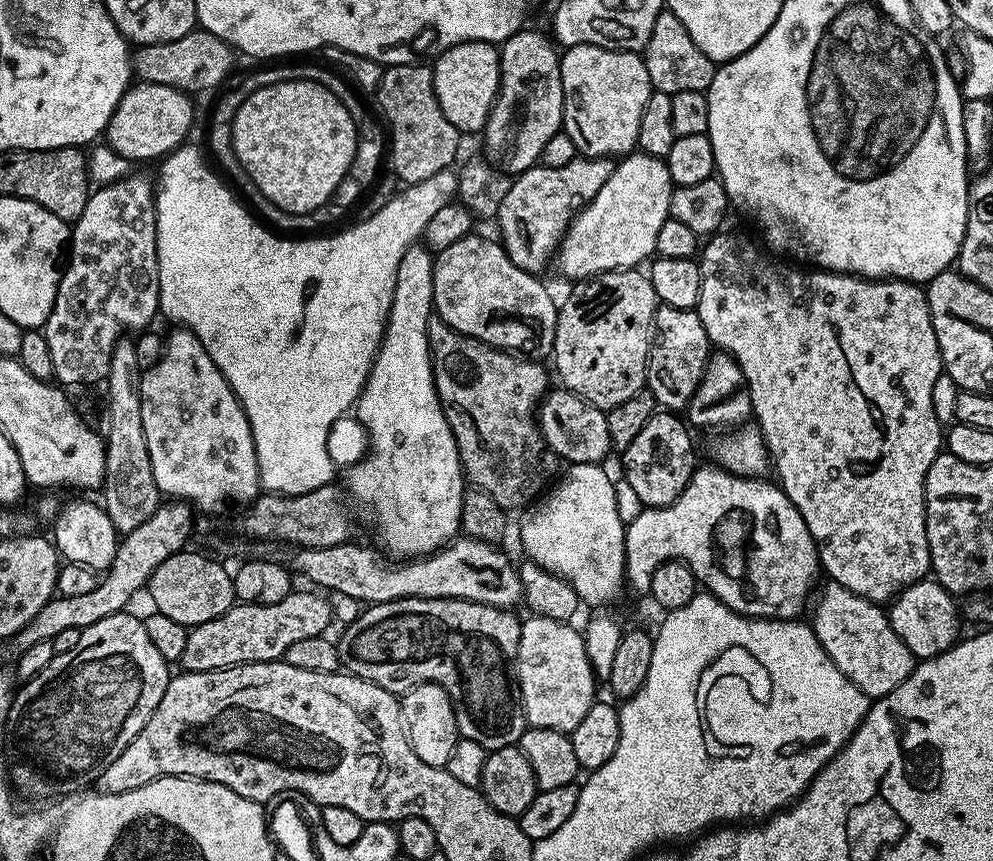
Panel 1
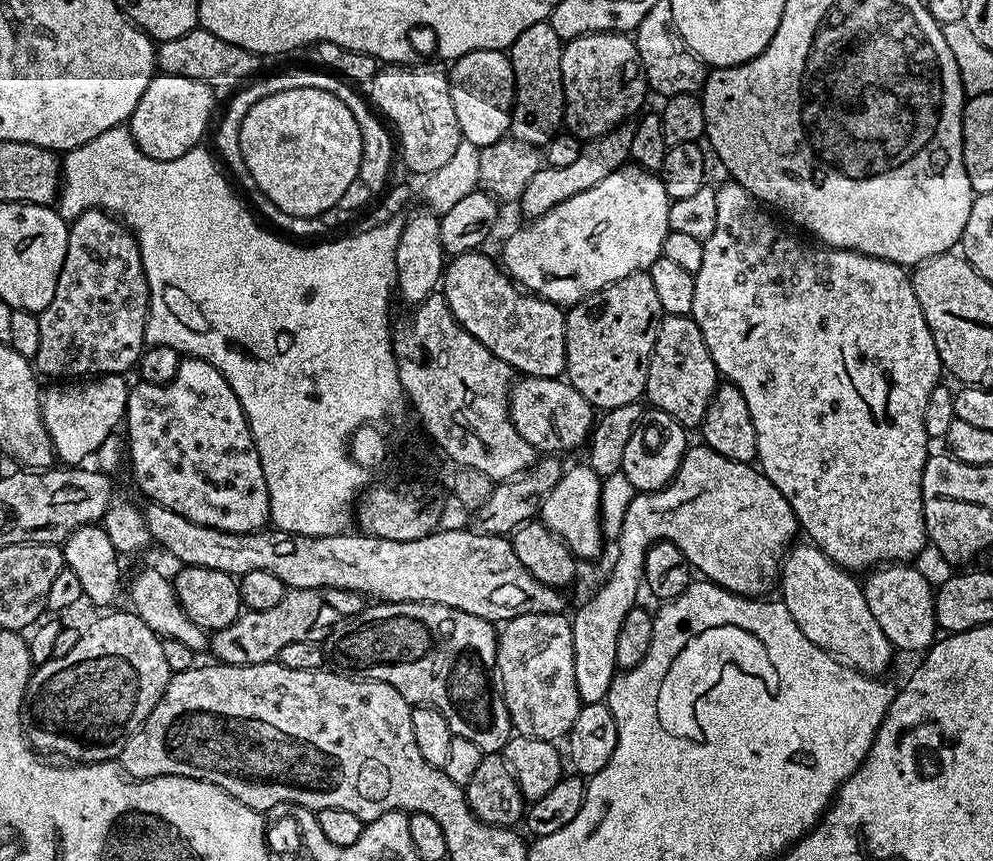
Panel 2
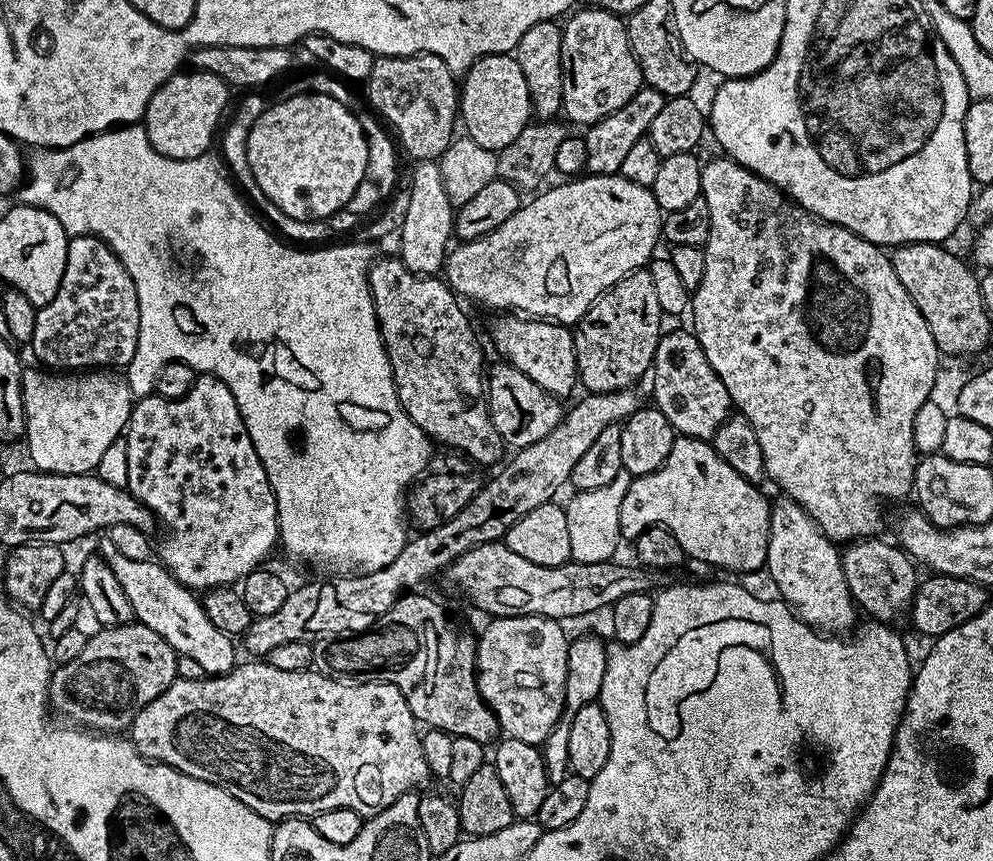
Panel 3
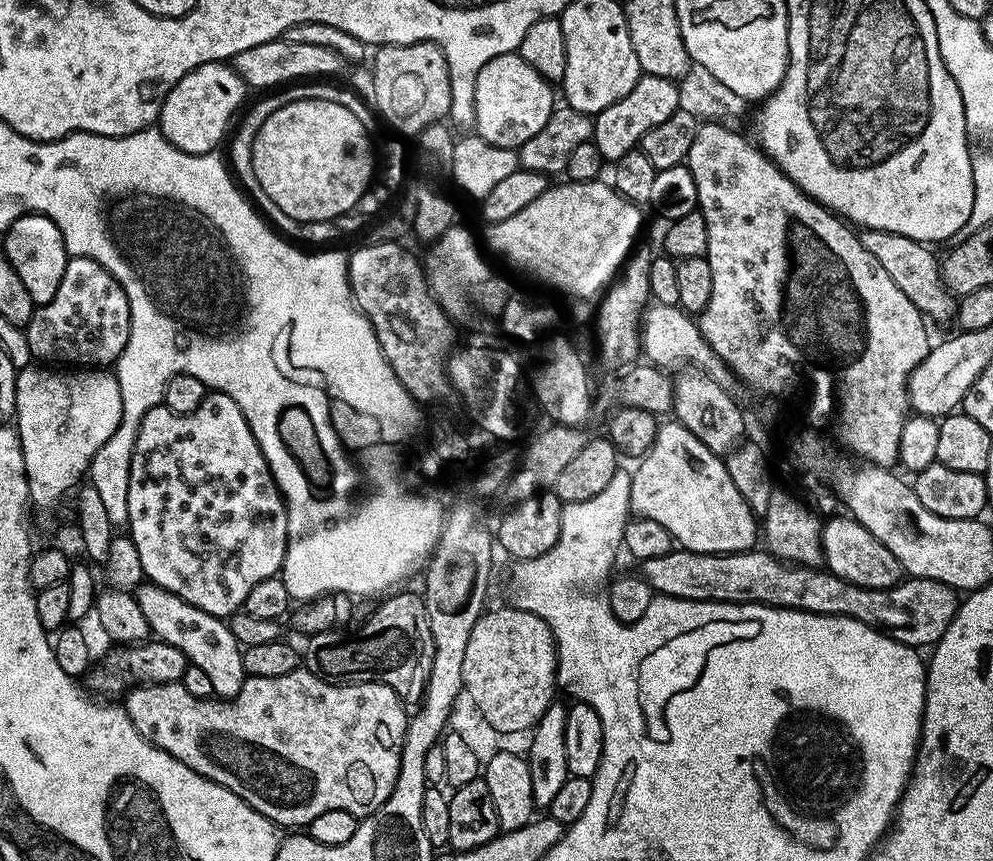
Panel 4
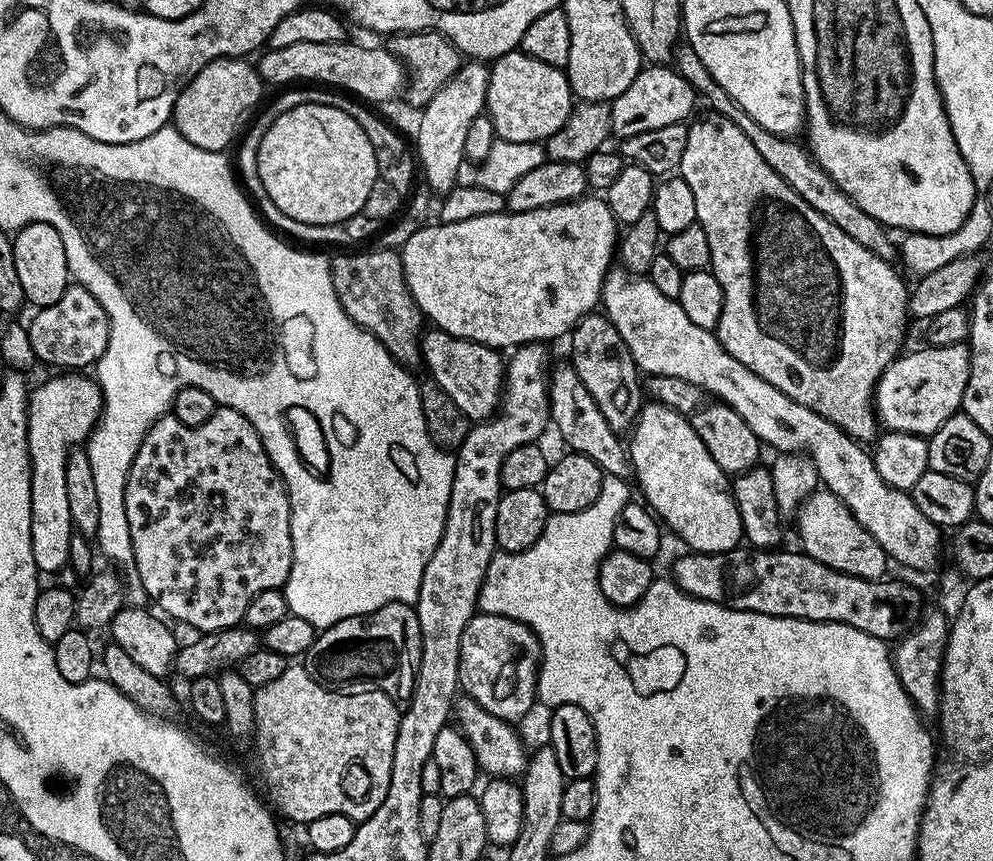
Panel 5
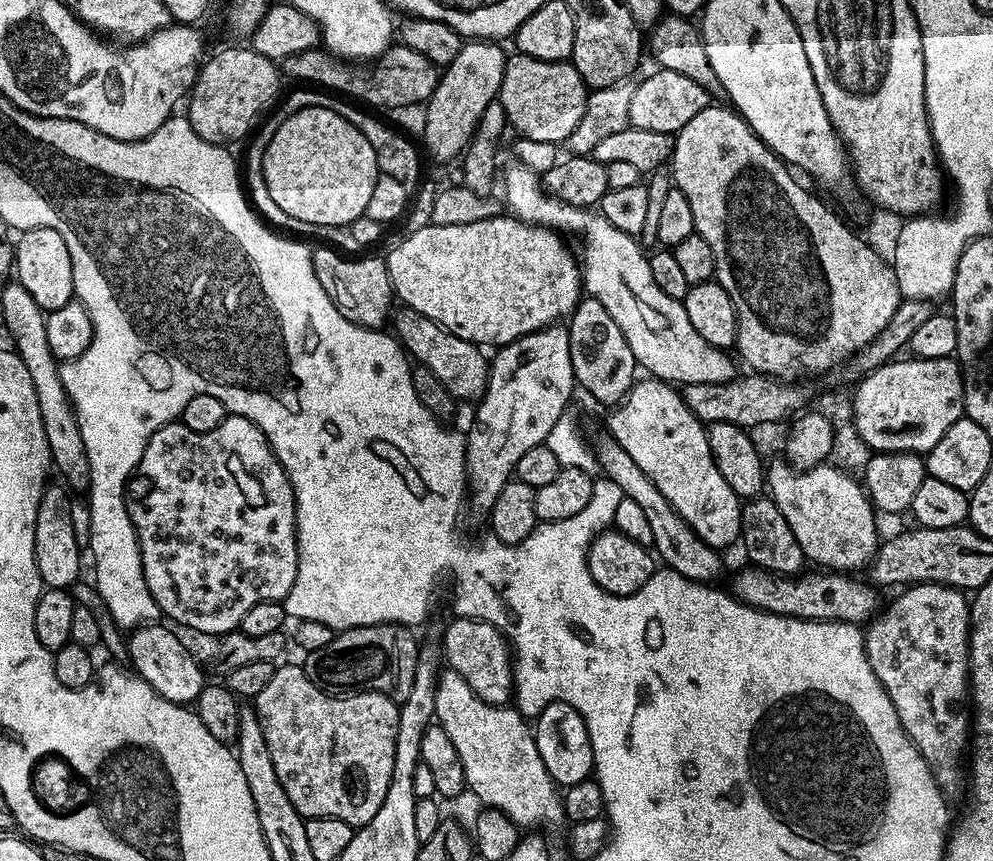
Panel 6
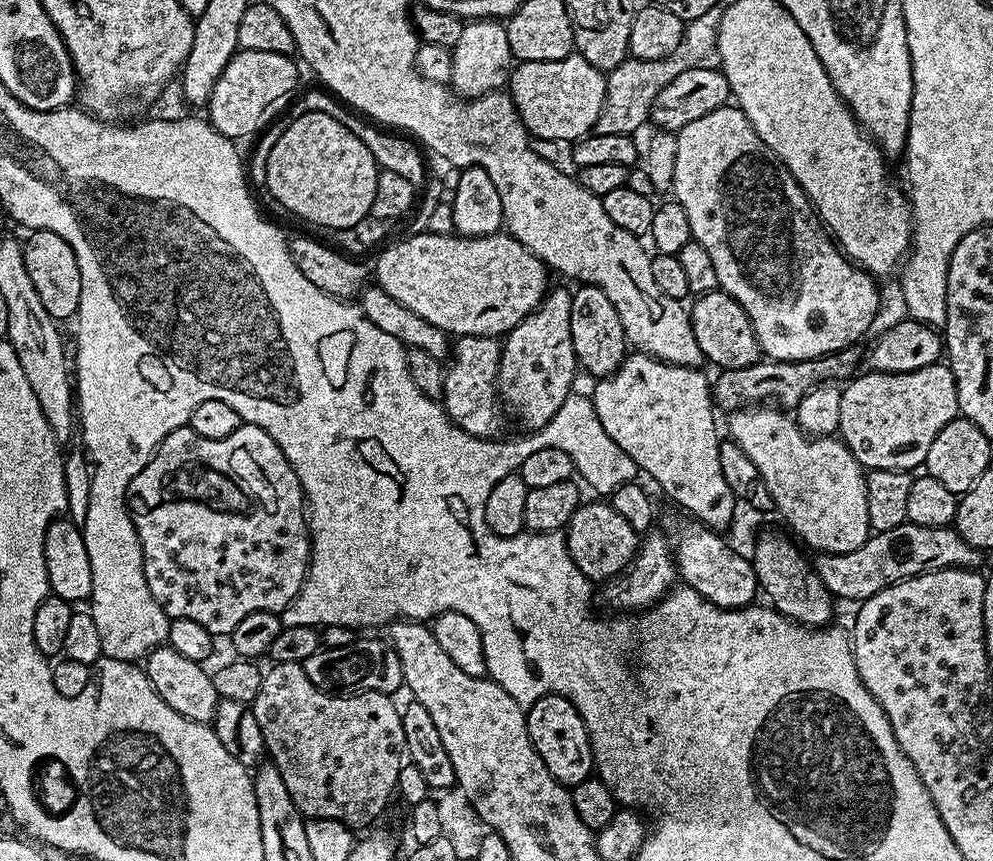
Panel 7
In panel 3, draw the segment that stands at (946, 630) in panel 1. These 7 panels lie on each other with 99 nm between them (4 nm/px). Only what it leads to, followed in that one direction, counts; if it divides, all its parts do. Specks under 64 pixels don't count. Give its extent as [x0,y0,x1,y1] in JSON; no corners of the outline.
[840,538,918,622]

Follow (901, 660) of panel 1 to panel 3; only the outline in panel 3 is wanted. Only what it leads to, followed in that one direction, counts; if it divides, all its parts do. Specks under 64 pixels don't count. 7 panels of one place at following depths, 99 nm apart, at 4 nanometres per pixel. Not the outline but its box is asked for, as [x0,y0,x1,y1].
[766,498,858,634]

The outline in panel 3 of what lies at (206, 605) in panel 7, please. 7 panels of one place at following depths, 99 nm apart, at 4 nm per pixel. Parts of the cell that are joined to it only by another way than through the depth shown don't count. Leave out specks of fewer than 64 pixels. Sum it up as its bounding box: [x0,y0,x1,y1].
[122,374,280,594]

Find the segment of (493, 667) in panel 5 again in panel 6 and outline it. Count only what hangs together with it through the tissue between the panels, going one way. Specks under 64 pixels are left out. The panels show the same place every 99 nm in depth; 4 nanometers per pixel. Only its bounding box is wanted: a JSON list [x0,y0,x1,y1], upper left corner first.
[442,619,514,705]

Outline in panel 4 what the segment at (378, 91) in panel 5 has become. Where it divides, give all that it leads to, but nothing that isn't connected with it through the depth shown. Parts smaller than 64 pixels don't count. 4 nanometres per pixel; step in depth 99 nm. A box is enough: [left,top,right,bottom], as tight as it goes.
[230,38,346,90]

